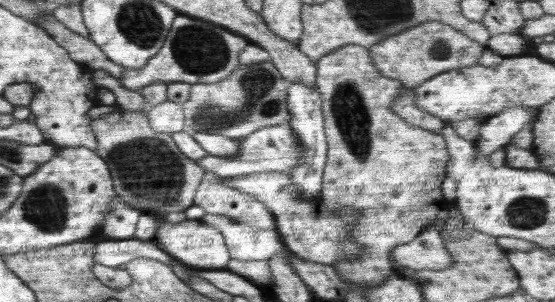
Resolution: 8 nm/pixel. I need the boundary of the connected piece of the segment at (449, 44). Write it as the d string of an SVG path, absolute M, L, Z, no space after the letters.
M426 21L378 42L368 51L382 76L400 81L406 89L414 89L440 73L477 65L485 50L485 46L471 41L450 25L440 21Z

